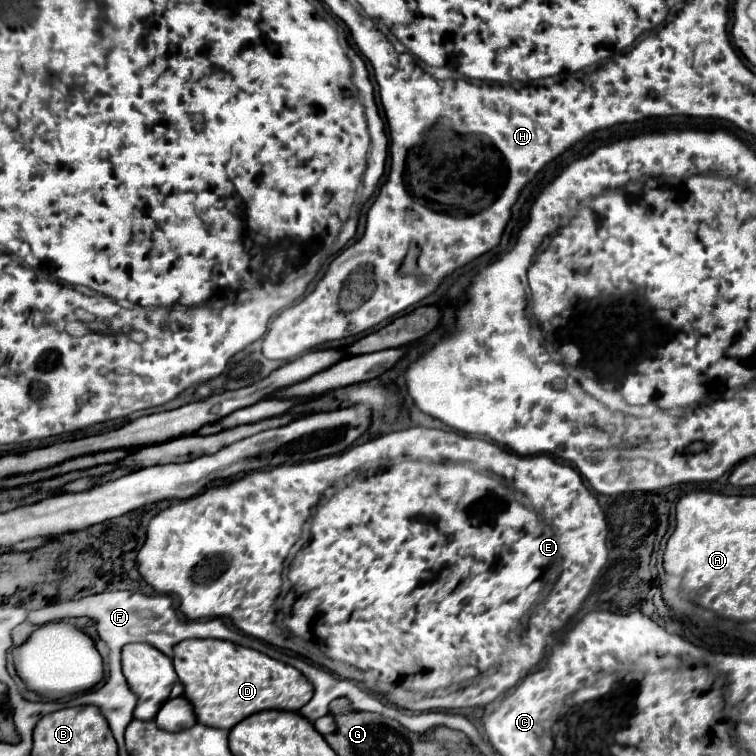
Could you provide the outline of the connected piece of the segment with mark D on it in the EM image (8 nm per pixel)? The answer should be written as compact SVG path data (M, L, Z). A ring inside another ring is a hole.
M182 640L174 648L172 664L180 682L184 684L184 698L192 702L198 722L206 726L214 726L214 728L224 728L224 730L230 730L234 724L238 724L240 720L244 720L246 716L254 712L262 712L262 710L294 710L296 712L312 698L312 692L314 692L312 684L296 668L228 640Z

